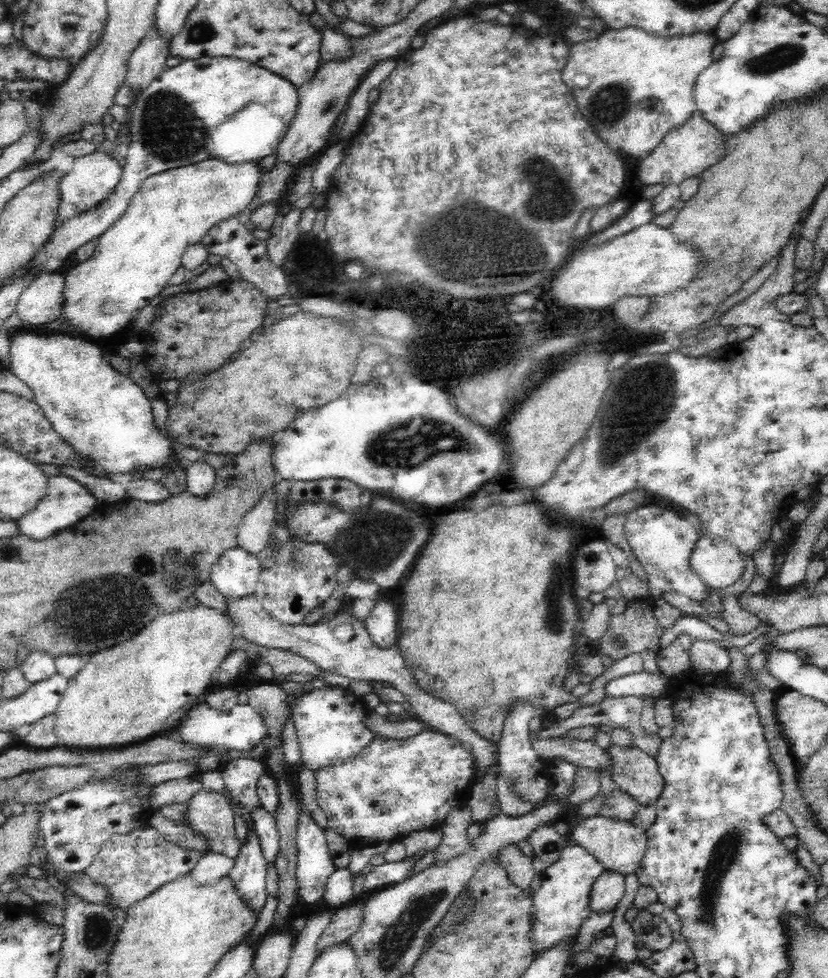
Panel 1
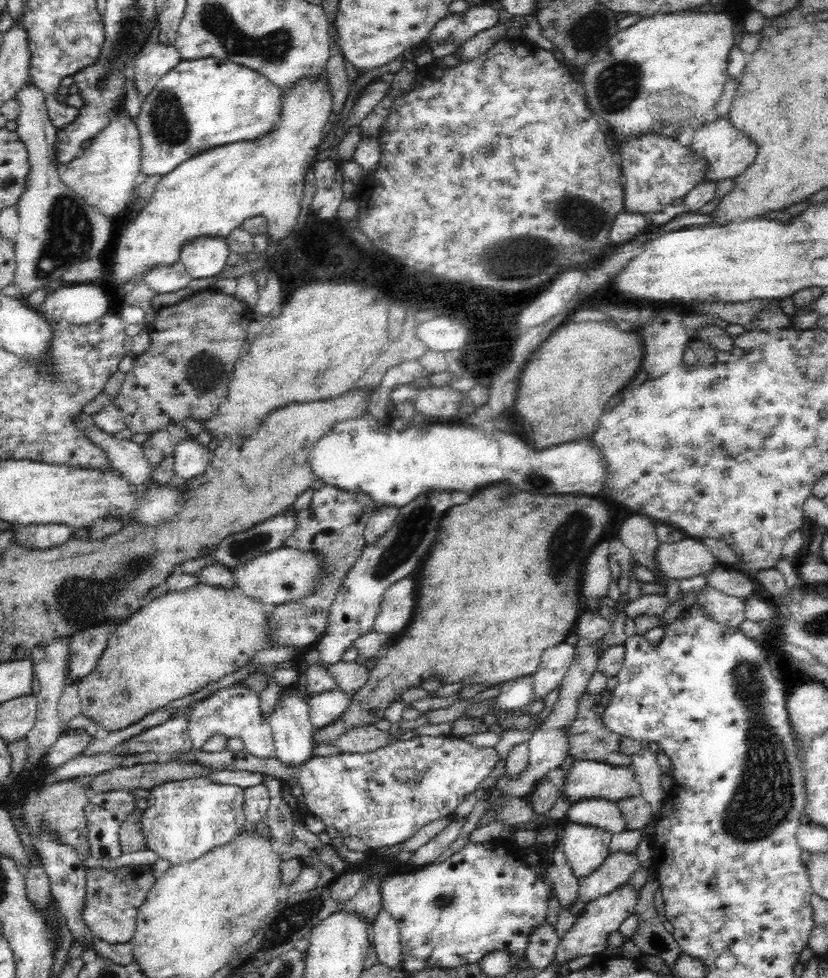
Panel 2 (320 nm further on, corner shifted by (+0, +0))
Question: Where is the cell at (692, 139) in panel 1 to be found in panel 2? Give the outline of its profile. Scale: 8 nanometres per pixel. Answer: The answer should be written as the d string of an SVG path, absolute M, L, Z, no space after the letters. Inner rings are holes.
M718 117L716 121L702 125L702 128L693 134L693 139L688 147L700 153L708 161L708 170L702 182L734 179L740 176L756 160L756 154L758 154L758 146L752 137L734 127L731 121L724 117Z

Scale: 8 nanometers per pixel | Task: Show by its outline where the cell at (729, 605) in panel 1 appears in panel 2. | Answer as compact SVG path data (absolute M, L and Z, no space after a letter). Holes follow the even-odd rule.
M716 566L707 576L708 585L728 596L736 596L747 599L754 593L754 582L752 577L743 572L734 570L724 570L721 566Z

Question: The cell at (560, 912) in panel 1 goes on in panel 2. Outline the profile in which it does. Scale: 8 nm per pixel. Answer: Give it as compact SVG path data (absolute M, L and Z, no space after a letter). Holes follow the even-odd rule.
M564 821L564 828L565 832L562 840L564 855L566 855L566 861L572 867L572 872L579 882L579 879L592 874L605 861L605 858L610 854L608 847L613 835L596 826L583 826L567 821Z

